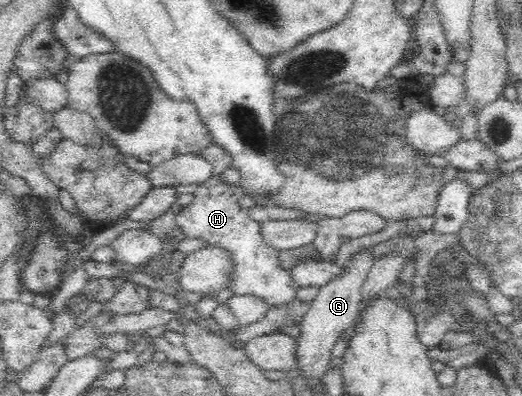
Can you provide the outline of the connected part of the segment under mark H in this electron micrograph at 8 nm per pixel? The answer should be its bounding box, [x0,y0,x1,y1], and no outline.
[174,177,297,308]

